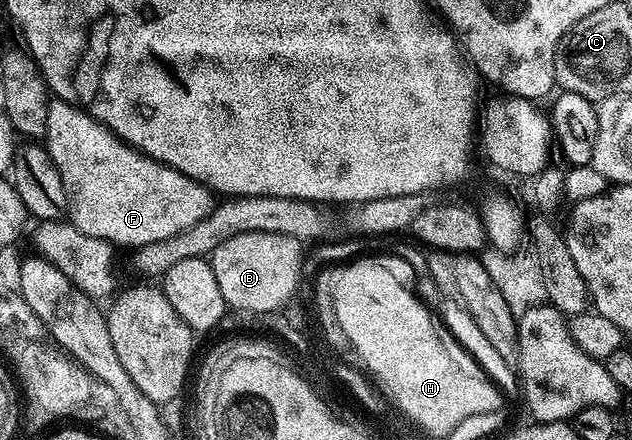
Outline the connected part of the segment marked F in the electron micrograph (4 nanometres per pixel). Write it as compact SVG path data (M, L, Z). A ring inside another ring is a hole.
M58 98L50 102L43 146L61 174L68 218L80 231L87 233L87 237L102 239L114 248L136 249L151 245L151 241L175 237L183 233L183 229L191 229L191 225L203 221L215 206L214 192L208 187L124 143L101 120L91 117L76 103Z

